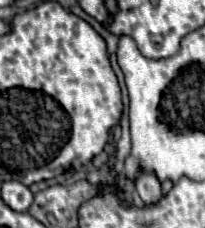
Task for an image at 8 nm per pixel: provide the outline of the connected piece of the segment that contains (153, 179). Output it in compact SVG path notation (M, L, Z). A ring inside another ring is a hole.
M142 173L140 177L136 177L136 191L140 195L140 199L146 205L156 203L162 197L162 189L160 189L160 181L154 173Z

